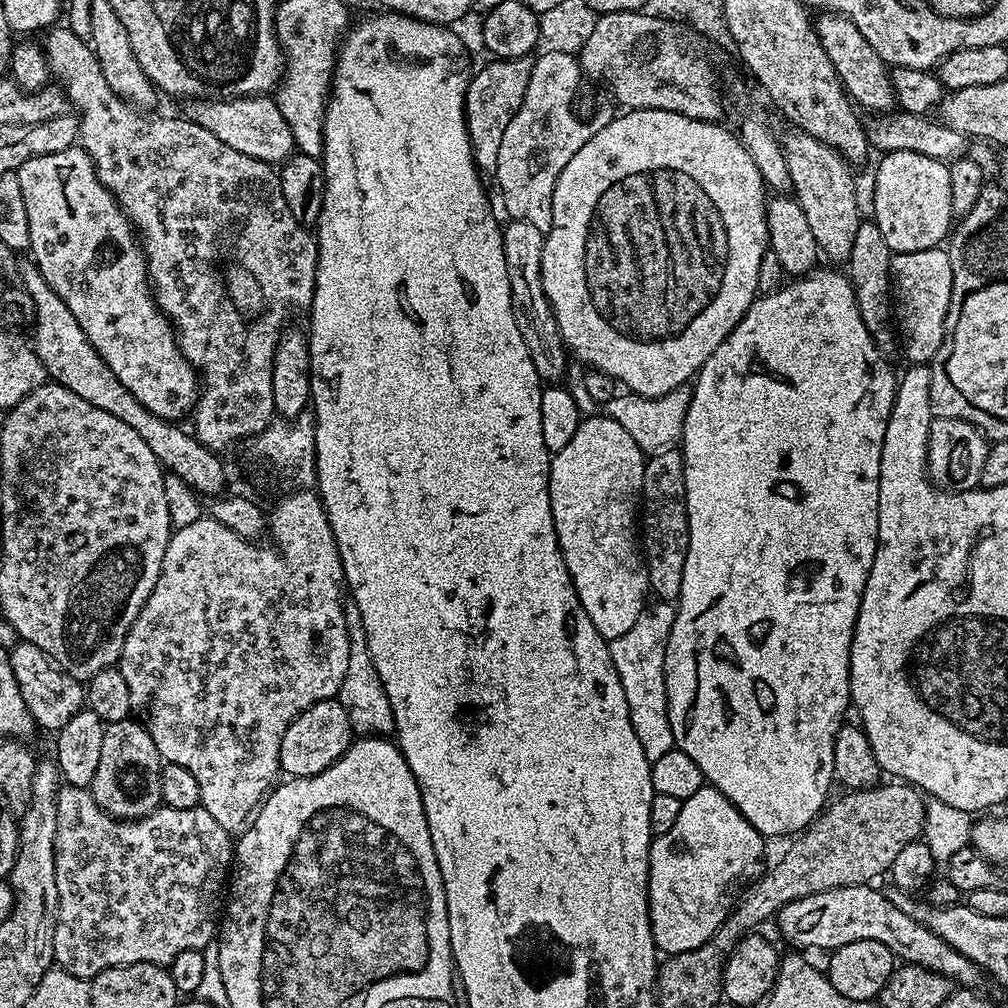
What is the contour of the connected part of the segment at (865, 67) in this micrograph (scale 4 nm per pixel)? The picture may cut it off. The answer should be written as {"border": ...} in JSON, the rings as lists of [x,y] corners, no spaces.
{"border":[[[829,11],[817,15],[814,23],[822,42],[822,50],[826,50],[826,56],[830,58],[838,78],[844,83],[852,103],[861,109],[869,108],[869,113],[872,114],[887,113],[896,104],[890,68],[876,53],[874,46],[870,46],[870,42],[862,38],[862,30],[858,30],[858,26],[854,26],[854,22],[850,22],[845,16]]]}

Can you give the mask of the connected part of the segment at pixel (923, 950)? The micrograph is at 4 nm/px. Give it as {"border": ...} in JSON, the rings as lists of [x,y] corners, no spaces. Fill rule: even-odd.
{"border":[[[855,884],[854,886],[831,888],[825,892],[810,894],[806,898],[798,898],[780,908],[774,917],[774,924],[780,927],[781,934],[792,943],[791,947],[796,950],[808,950],[804,948],[835,950],[850,942],[882,942],[882,946],[886,946],[886,950],[890,950],[897,961],[904,964],[917,964],[928,971],[944,975],[952,981],[953,985],[964,990],[972,990],[977,987],[975,984],[982,976],[982,969],[978,965],[970,962],[970,958],[966,958],[966,954],[959,954],[954,950],[954,946],[948,945],[938,934],[932,933],[926,925],[920,924],[914,918],[910,918],[909,915],[898,910],[894,906],[894,902],[887,900],[879,887],[877,889],[872,887],[876,886]]]}

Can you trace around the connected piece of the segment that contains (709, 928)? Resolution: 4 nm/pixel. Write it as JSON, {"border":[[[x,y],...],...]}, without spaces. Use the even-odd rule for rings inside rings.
{"border":[[[705,786],[698,794],[682,801],[678,822],[666,830],[666,834],[655,837],[648,848],[648,913],[650,930],[657,949],[668,956],[677,956],[712,939],[722,922],[732,911],[742,892],[745,881],[752,882],[765,871],[765,837],[760,835],[739,810],[716,788]]]}

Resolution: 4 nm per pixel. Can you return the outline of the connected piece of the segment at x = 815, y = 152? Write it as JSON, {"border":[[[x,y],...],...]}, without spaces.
{"border":[[[799,130],[789,133],[788,137],[783,137],[782,143],[786,167],[790,170],[791,195],[795,196],[802,206],[810,231],[814,233],[814,242],[818,242],[821,253],[832,260],[846,262],[850,258],[850,249],[854,247],[854,238],[862,219],[860,204],[856,201],[856,180],[852,177],[853,165],[844,160],[842,154],[838,154],[838,150],[826,146],[826,142],[818,142],[818,138]]]}

